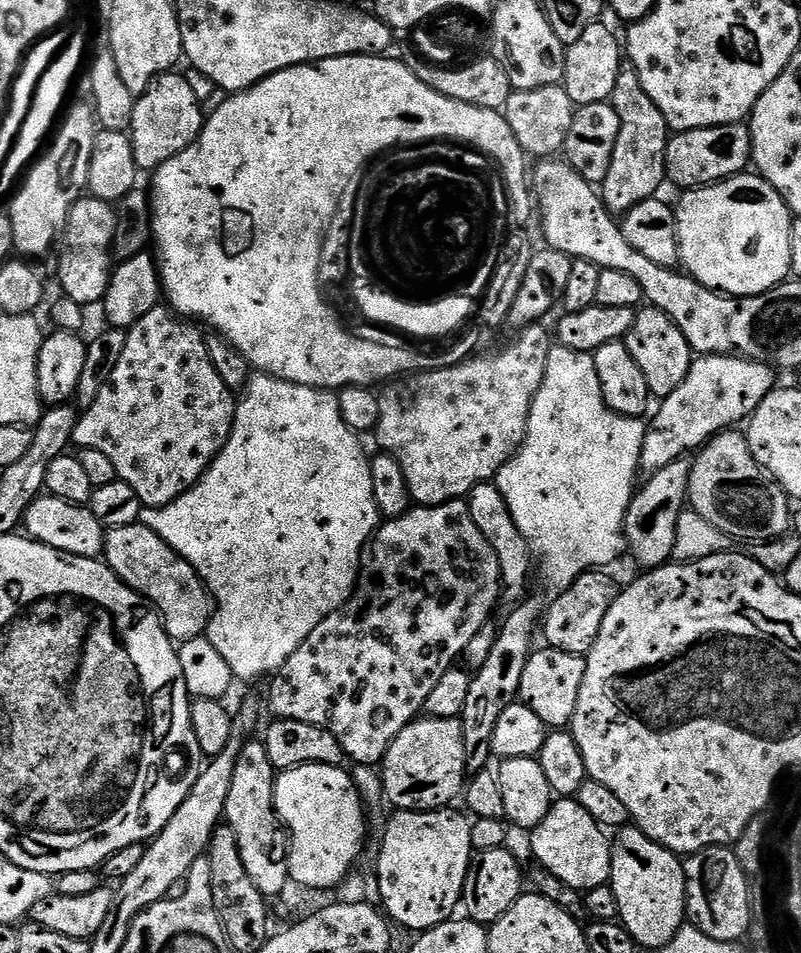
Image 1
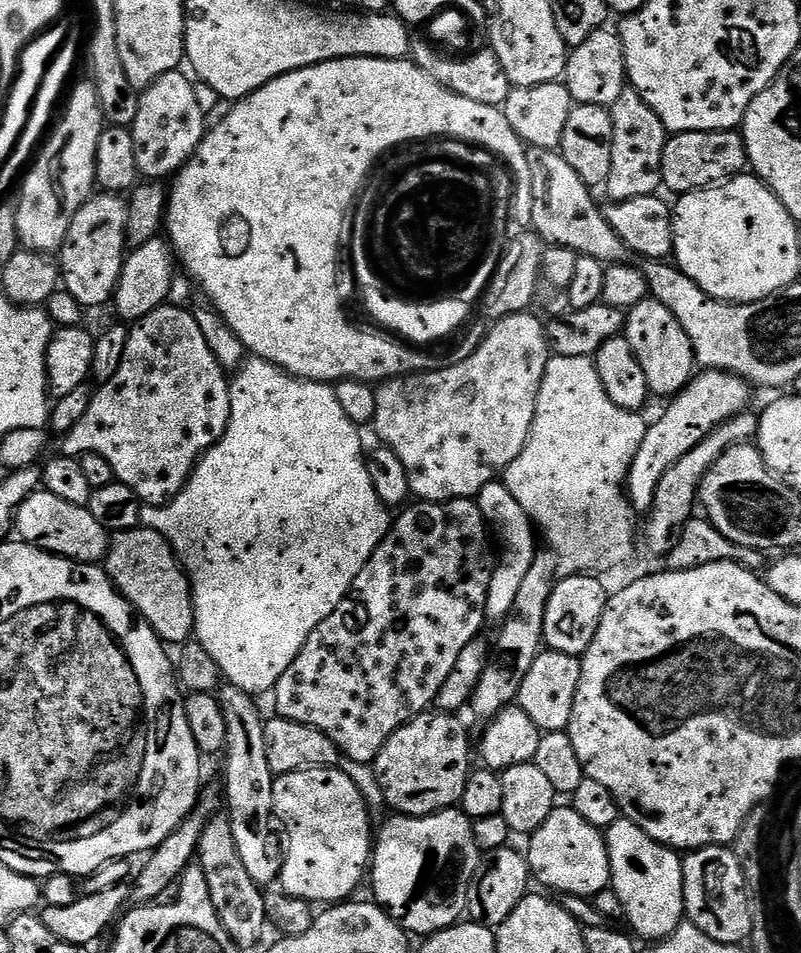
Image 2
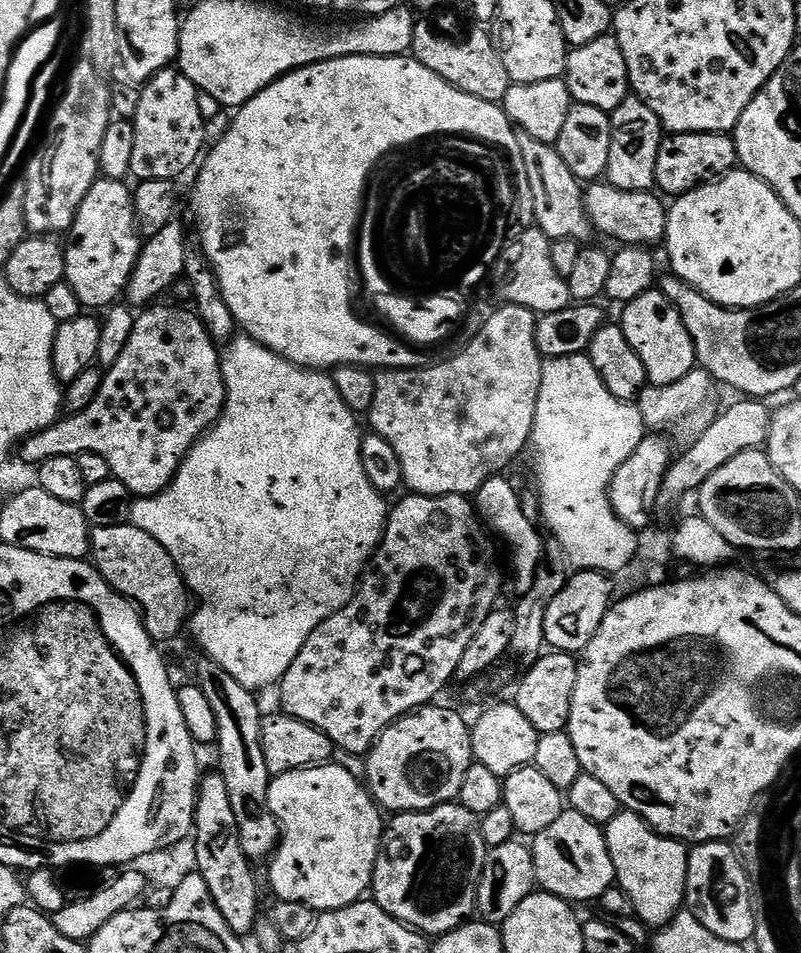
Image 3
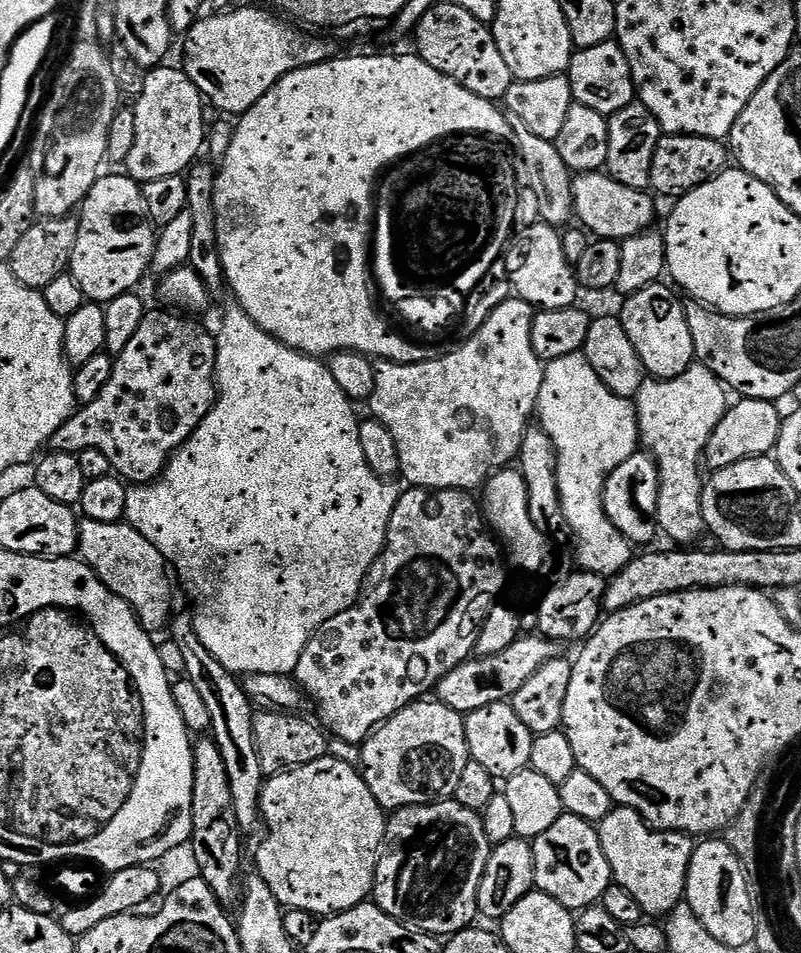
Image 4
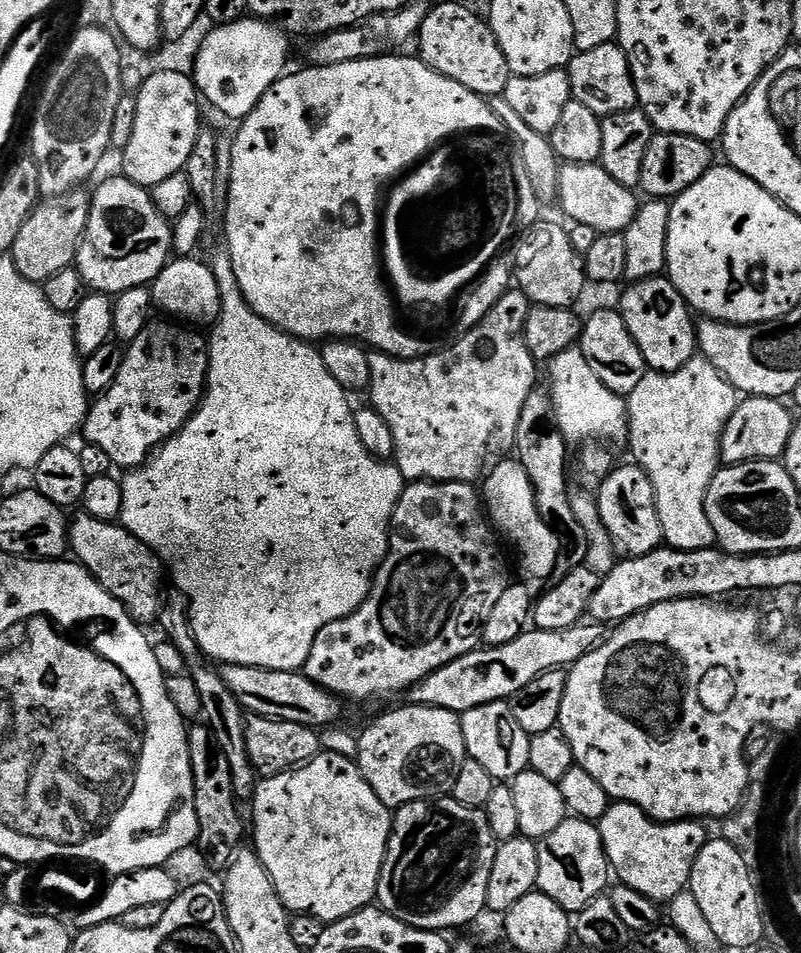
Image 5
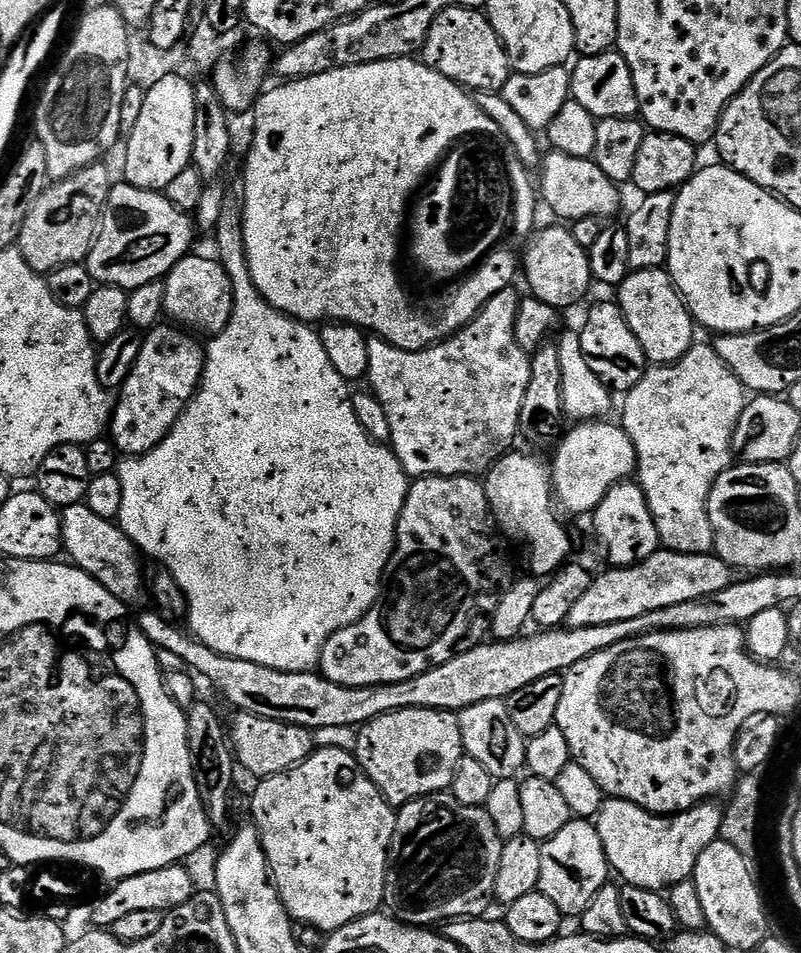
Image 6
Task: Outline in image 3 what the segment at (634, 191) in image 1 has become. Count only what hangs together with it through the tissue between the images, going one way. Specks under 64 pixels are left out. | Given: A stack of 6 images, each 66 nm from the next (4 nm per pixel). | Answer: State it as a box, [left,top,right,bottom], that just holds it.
[606,94,666,192]

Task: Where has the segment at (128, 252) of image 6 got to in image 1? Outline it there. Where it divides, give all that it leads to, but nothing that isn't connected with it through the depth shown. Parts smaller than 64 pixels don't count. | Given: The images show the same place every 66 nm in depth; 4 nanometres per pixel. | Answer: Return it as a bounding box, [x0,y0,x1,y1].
[59,195,116,306]

